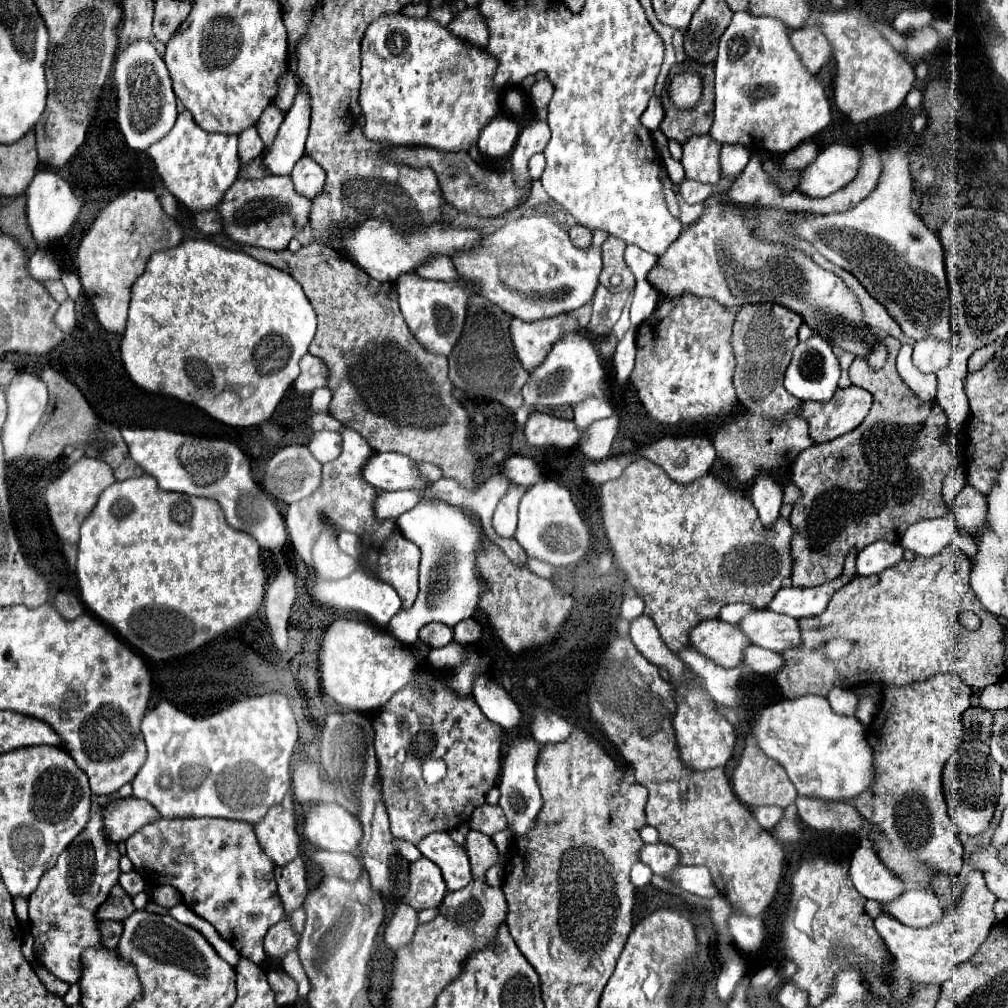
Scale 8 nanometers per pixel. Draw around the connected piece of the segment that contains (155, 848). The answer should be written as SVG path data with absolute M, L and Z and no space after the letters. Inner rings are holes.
M190 817L190 819L158 819L156 823L144 825L132 837L126 839L126 855L134 863L134 869L144 875L148 883L172 885L182 895L184 903L202 919L210 921L216 931L230 939L238 953L258 967L264 965L266 953L262 947L266 931L284 917L284 907L276 893L274 863L262 851L254 827L246 821L234 819L212 819L212 817Z

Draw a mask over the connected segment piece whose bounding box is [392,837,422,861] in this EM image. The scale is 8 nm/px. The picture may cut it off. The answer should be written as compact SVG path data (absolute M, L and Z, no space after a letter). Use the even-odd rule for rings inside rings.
M392 839L392 845L396 847L396 851L406 859L406 861L416 861L418 857L422 857L422 853L416 849L414 843L410 841L404 841L404 839Z

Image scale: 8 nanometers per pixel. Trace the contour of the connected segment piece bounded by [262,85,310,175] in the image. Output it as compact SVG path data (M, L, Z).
M298 85L292 109L286 113L274 143L266 147L262 155L262 165L270 175L290 175L296 161L304 155L308 123L308 93Z

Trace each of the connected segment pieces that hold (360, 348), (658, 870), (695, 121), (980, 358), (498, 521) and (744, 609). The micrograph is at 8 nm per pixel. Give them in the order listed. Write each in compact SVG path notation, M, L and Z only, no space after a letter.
M310 243L296 253L288 249L274 253L256 247L244 247L244 251L250 257L292 275L302 285L310 305L314 307L318 315L318 331L310 345L310 353L320 357L328 369L326 385L332 391L332 401L328 407L330 415L336 417L342 425L358 431L374 451L394 451L408 455L414 461L428 461L438 465L446 479L454 479L466 489L476 489L476 457L470 449L470 419L468 411L452 395L448 359L444 355L430 353L424 347L420 349L420 343L410 333L404 317L400 315L394 285L380 283L358 267L352 267L352 263L344 263L344 259L328 255L320 243Z
M654 843L654 845L644 845L640 847L640 861L646 863L652 873L664 877L664 871L668 871L668 867L676 867L676 851L674 847L668 847L664 843Z
M684 61L674 65L672 71L690 71L702 79L702 97L692 109L678 109L668 99L664 101L664 119L660 129L668 139L684 145L694 135L706 135L712 125L712 65L700 65L694 61Z
M998 339L996 343L990 343L990 345L986 345L986 347L982 347L982 349L978 349L972 357L970 357L970 361L968 361L968 369L972 371L972 367L982 367L996 351L998 351L998 347L1004 343L1004 339Z
M512 483L512 487L508 489L508 495L498 503L494 511L492 525L500 537L514 537L516 533L516 513L518 513L518 501L522 491L524 487Z
M736 603L736 605L726 605L720 609L718 613L718 621L724 621L724 623L736 623L740 619L740 615L748 613L752 607L748 607L746 603Z

